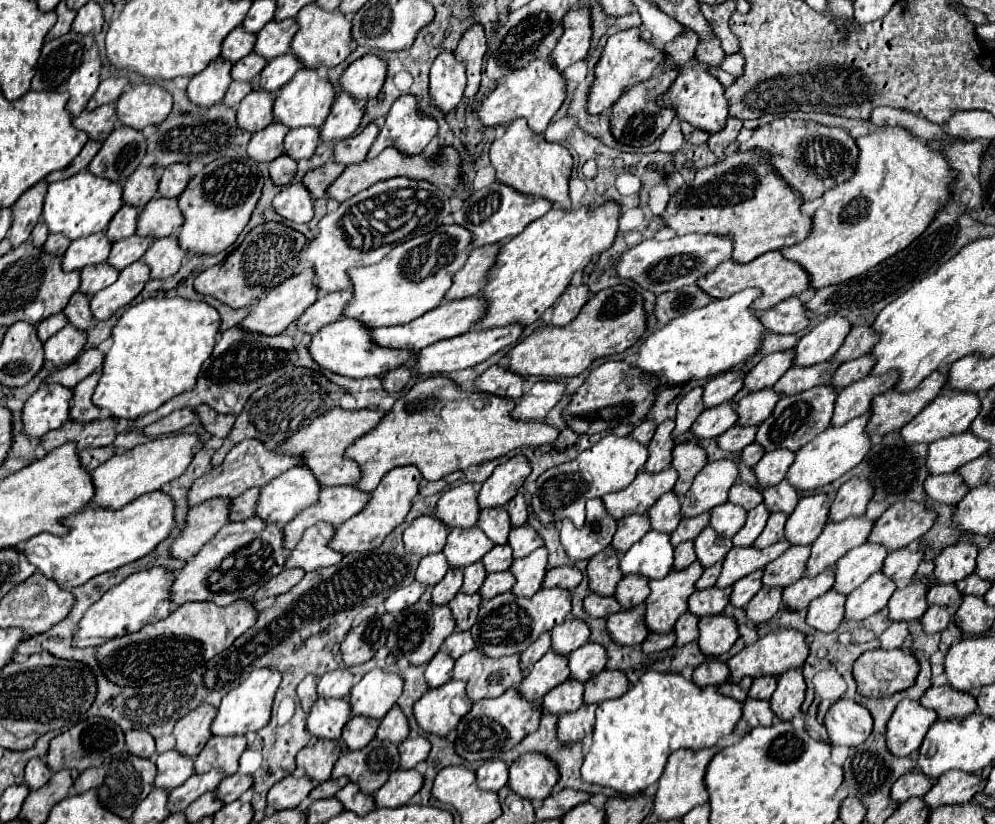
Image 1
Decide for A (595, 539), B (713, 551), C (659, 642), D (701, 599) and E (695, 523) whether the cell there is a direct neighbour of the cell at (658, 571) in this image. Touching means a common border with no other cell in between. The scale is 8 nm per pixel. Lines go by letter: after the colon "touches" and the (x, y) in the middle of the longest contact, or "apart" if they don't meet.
A: apart
B: apart
C: apart
D: apart
E: touches (671, 541)

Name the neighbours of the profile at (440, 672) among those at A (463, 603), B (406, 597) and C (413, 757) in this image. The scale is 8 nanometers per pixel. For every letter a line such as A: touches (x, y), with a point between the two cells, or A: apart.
A: apart
B: apart
C: apart

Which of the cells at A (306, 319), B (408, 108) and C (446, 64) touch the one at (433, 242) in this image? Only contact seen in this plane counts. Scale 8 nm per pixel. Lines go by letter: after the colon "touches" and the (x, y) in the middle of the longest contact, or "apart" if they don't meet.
A: touches (347, 303)
B: apart
C: apart

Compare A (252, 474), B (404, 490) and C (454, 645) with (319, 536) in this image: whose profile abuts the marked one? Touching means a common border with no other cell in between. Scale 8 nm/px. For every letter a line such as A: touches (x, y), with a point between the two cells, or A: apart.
A: apart
B: touches (330, 547)
C: apart

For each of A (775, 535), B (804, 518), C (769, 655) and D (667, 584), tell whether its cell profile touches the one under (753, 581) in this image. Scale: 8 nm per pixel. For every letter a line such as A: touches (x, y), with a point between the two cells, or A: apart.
A: apart
B: apart
C: apart
D: apart

